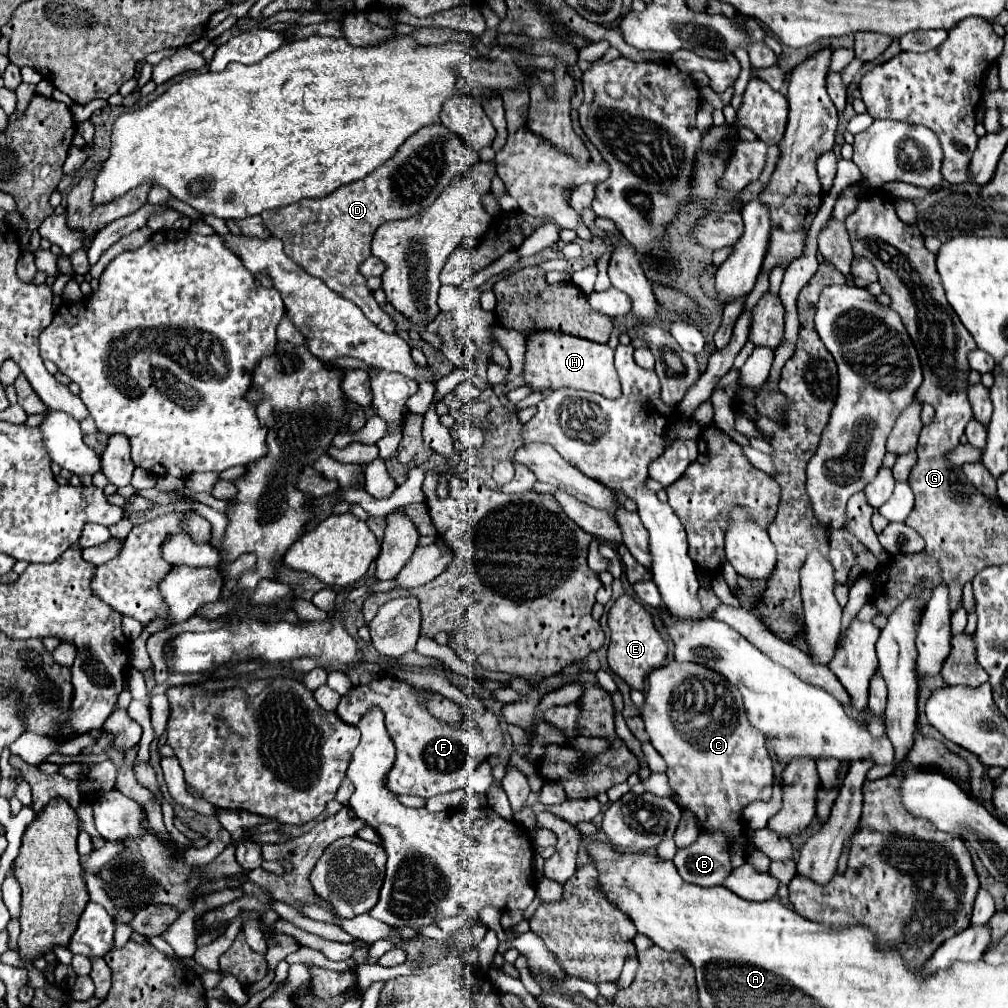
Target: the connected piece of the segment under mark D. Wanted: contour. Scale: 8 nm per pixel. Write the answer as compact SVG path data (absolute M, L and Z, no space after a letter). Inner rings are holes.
M443 123L427 125L413 133L389 161L367 177L341 185L319 199L303 199L295 205L271 209L261 213L261 217L271 235L283 241L287 257L309 275L319 277L329 289L353 301L379 329L395 333L395 321L377 305L373 291L367 287L367 279L359 273L359 265L371 255L371 237L383 221L411 217L411 213L425 209L449 185L455 173L467 173L477 161L479 155L455 131Z

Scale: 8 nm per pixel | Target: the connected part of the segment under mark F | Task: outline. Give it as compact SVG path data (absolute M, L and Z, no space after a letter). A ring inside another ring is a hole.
M377 677L367 685L351 687L345 695L341 695L341 701L335 711L343 721L357 725L359 717L373 705L385 711L385 725L395 743L397 757L391 773L387 775L387 787L397 795L409 793L429 799L433 795L465 787L469 775L477 769L477 765L491 757L501 743L501 729L493 711L487 709L483 715L475 715L473 711L469 711L465 719L465 723L469 723L467 727L443 725L441 721L435 721L431 713L427 713L423 701L417 697L409 683L391 677ZM471 759L477 763L473 763Z

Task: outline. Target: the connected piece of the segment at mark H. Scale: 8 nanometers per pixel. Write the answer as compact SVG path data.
M537 331L527 339L523 369L525 383L539 391L573 387L617 399L621 395L621 385L617 371L613 367L613 353L615 351L609 345L591 343L587 339L565 335L561 331Z

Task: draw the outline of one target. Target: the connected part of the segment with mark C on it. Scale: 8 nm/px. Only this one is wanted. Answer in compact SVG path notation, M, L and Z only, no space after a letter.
M669 663L665 667L655 669L649 675L649 693L647 703L641 709L641 717L645 721L647 715L647 735L653 747L667 763L669 787L677 797L677 805L685 811L691 811L697 819L701 831L721 831L727 841L727 853L731 857L733 867L741 867L745 863L745 843L743 835L747 825L743 819L743 809L753 801L769 801L773 789L773 759L767 751L763 735L757 729L747 725L747 715L743 707L743 699L739 689L731 685L725 677L711 669L703 669L701 665L691 663Z

